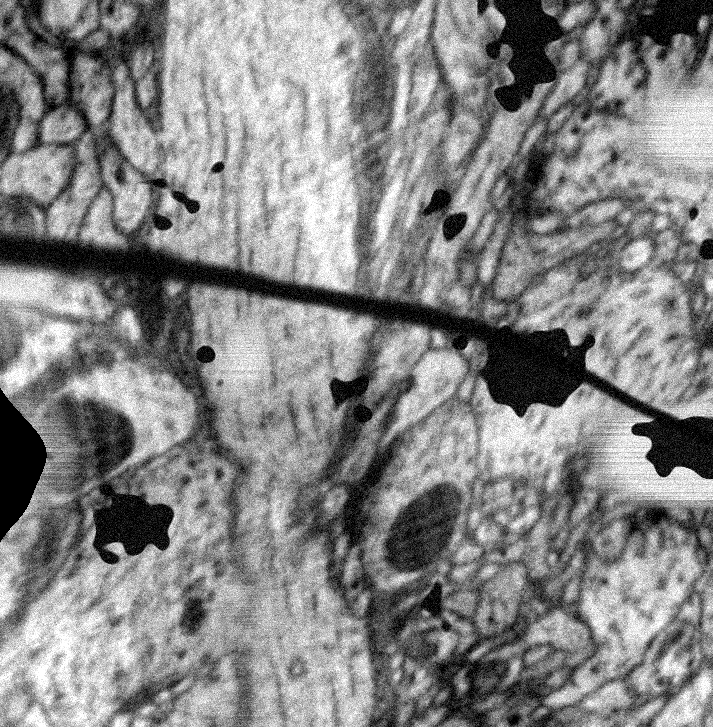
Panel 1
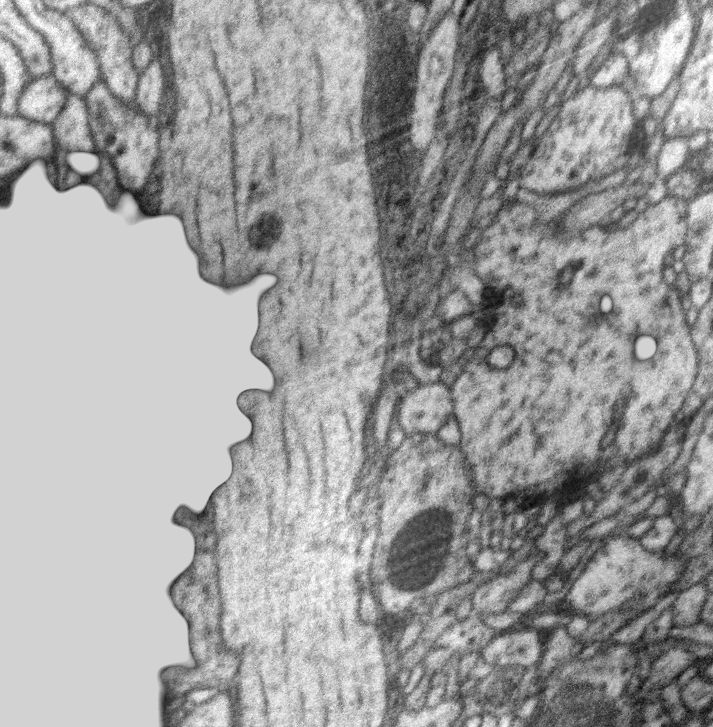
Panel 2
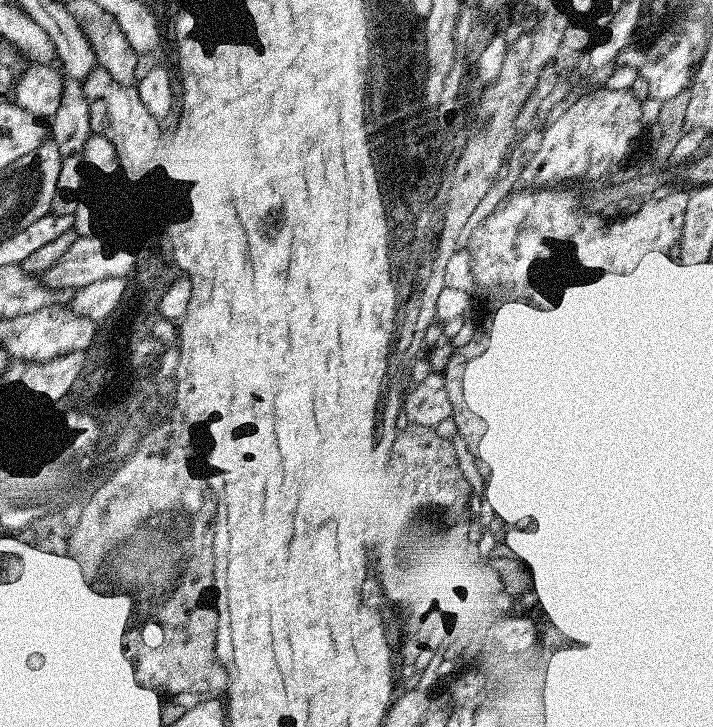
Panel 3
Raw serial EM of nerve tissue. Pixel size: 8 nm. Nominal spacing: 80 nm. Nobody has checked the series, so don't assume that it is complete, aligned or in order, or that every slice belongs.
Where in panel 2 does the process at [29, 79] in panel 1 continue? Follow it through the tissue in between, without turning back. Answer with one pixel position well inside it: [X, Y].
[16, 75]

